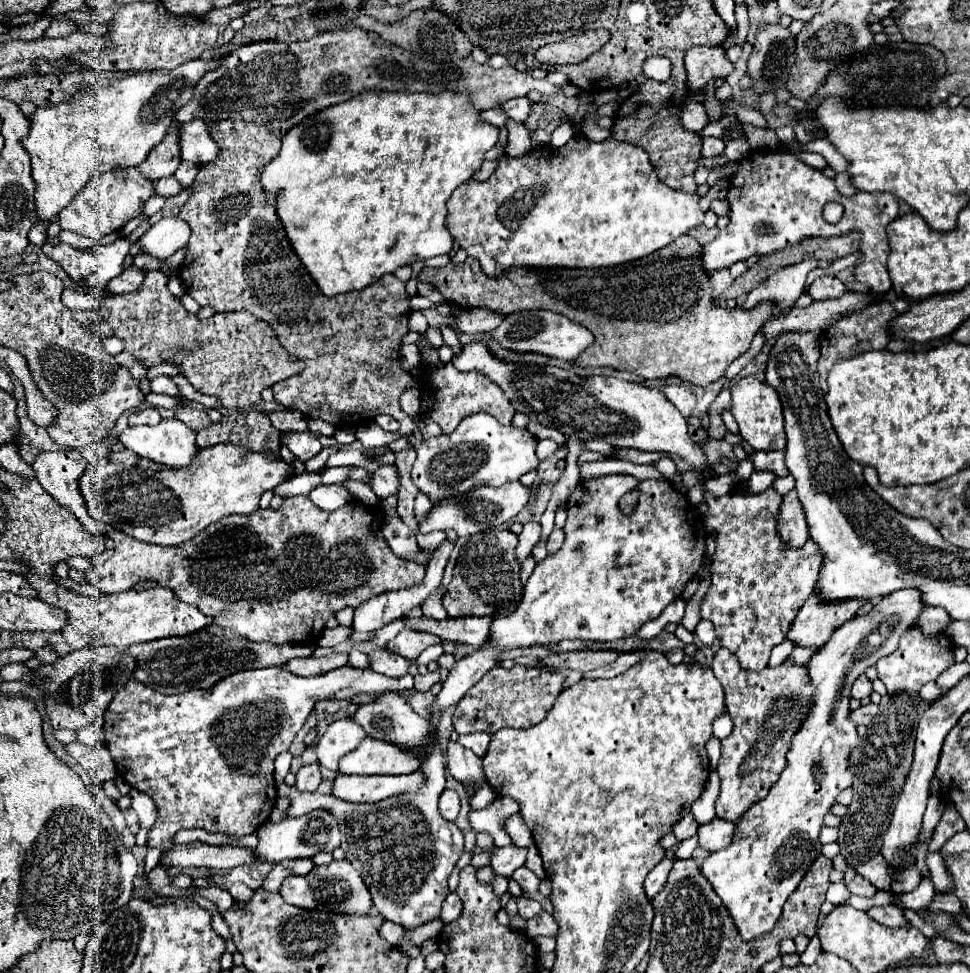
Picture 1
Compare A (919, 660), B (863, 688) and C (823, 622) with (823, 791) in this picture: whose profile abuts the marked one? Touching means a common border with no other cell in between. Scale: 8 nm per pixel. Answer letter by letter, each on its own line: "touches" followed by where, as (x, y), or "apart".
A: touches (897, 646)
B: touches (852, 684)
C: touches (836, 630)

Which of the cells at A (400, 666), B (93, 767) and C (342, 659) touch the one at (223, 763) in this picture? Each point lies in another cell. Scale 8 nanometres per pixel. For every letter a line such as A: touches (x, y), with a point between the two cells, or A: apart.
A: touches (386, 675)
B: touches (113, 761)
C: touches (317, 674)

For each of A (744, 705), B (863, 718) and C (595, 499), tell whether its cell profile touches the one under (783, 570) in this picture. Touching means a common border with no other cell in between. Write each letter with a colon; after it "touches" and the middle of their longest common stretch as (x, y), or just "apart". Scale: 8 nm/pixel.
A: touches (739, 660)
B: apart
C: touches (704, 525)

